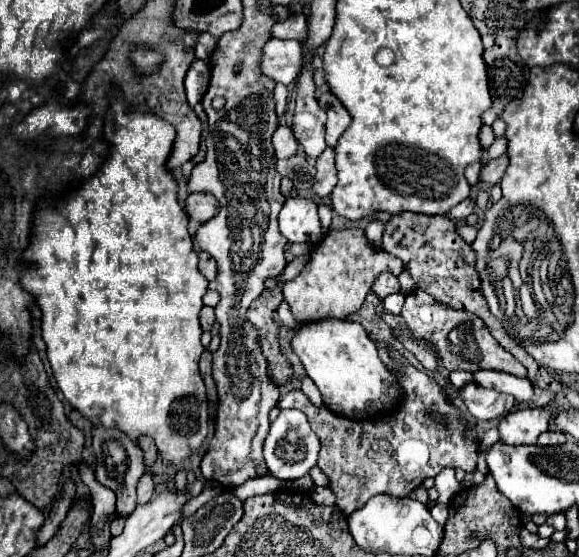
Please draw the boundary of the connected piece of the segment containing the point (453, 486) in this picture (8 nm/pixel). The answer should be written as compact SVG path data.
M444 468L434 478L434 482L436 482L436 488L438 488L439 493L435 487L428 490L430 502L437 500L434 504L448 504L450 498L462 490L462 484L454 478L454 468Z

